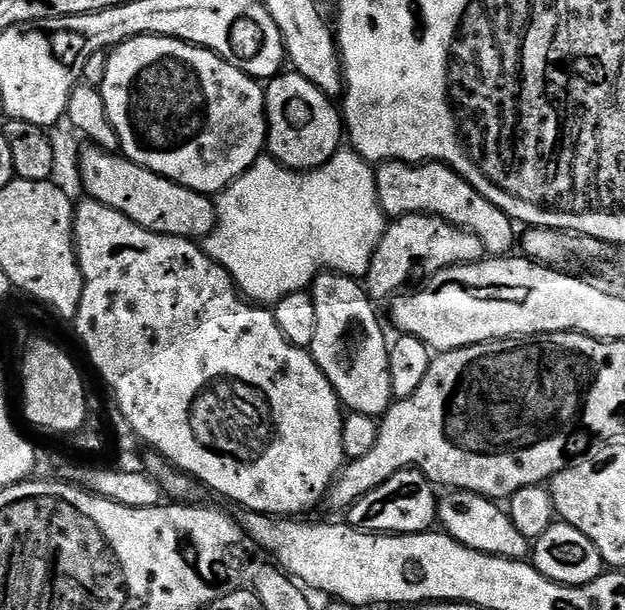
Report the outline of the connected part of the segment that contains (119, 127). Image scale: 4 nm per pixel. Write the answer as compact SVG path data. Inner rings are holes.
M144 34L114 46L108 55L107 76L103 76L99 89L124 157L180 186L210 196L226 190L262 157L267 146L267 123L265 91L258 79L247 76L215 52L177 38Z

